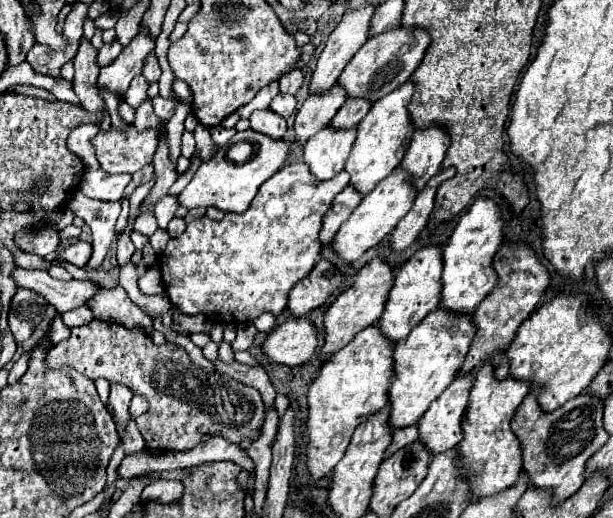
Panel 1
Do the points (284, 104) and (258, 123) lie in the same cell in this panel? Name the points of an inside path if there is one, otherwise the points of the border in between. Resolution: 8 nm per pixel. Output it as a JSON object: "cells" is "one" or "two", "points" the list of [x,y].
{"cells":"two","points":[[269,108],[271,109],[271,111],[274,111],[275,113],[281,115],[281,117],[284,117],[286,120]]}

